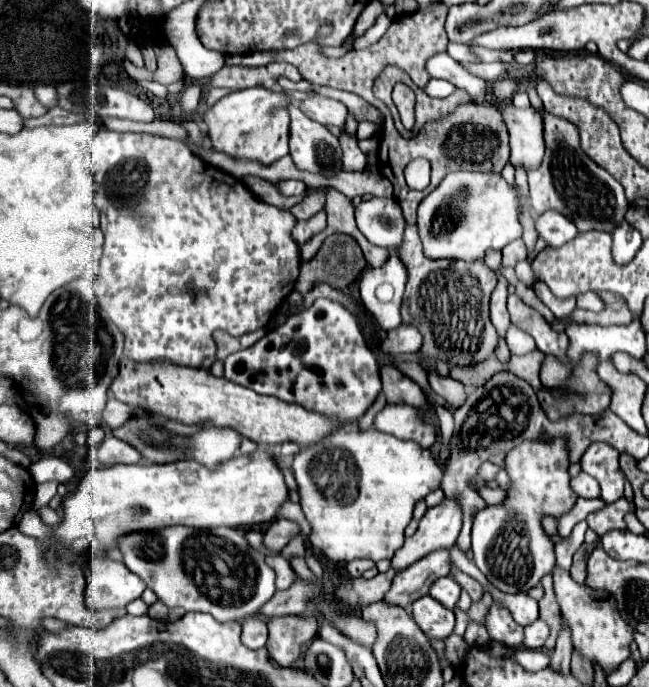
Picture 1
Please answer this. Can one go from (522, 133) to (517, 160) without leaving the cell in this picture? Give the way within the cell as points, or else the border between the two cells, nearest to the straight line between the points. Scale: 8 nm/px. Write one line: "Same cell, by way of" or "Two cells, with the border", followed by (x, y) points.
Same cell, by way of (517, 142)

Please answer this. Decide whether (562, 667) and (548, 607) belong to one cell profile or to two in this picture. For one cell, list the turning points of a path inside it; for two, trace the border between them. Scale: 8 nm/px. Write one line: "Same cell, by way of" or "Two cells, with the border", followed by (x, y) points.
Two cells, with the border (549, 653), (554, 651), (554, 646), (556, 646), (557, 639), (559, 638), (564, 623)

